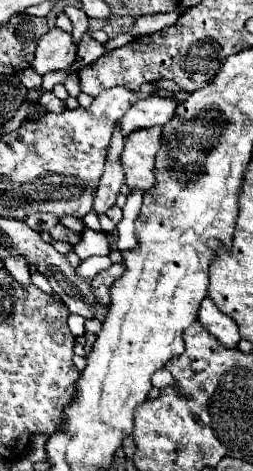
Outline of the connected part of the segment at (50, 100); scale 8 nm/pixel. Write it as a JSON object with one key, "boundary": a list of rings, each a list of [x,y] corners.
{"boundary":[[[42,92],[38,103],[42,106],[42,102],[45,102],[45,109],[49,112],[54,112],[57,114],[62,113],[65,109],[65,103],[59,100],[53,92]]]}

